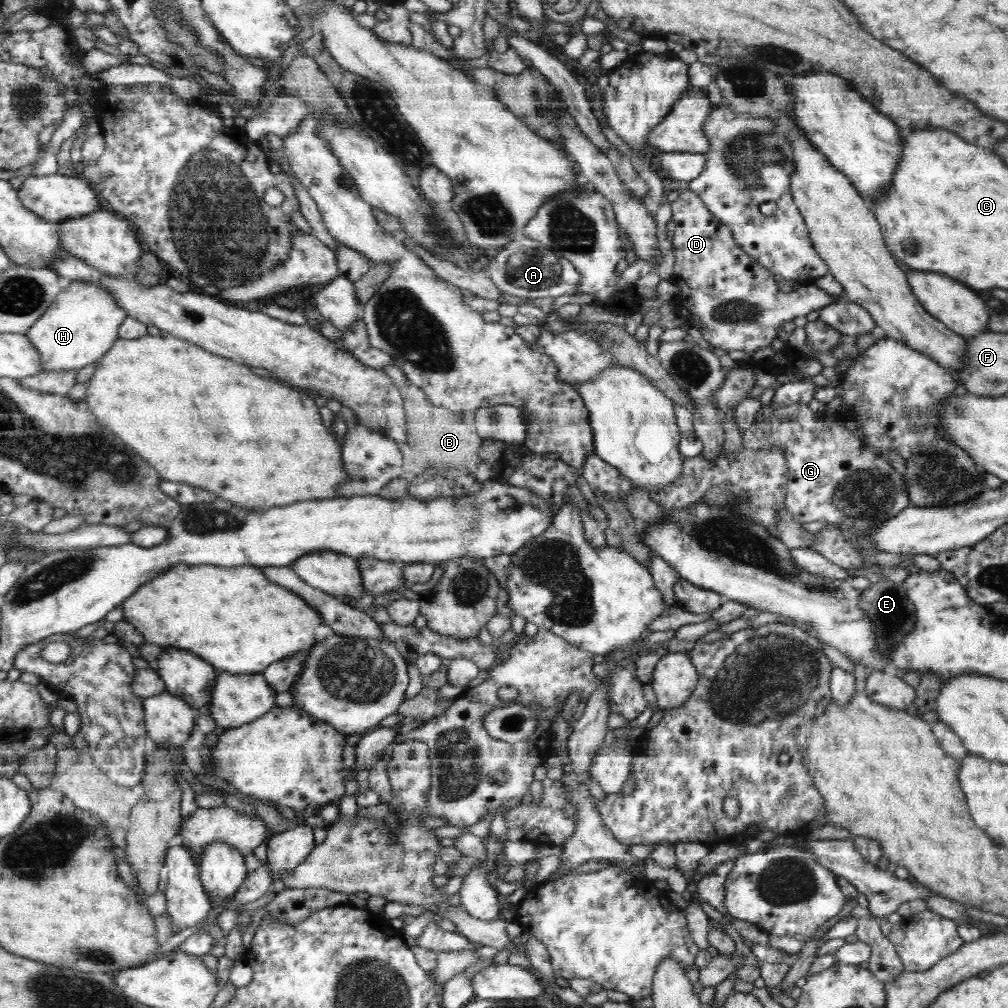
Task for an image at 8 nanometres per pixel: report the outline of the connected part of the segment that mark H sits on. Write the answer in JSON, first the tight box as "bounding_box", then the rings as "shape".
{"bounding_box":[25,282,128,372],"shape":[[[74,282],[63,287],[25,335],[40,355],[41,372],[78,371],[109,352],[119,338],[119,328],[126,317],[128,311],[120,307],[104,287],[98,287],[96,283]]]}

